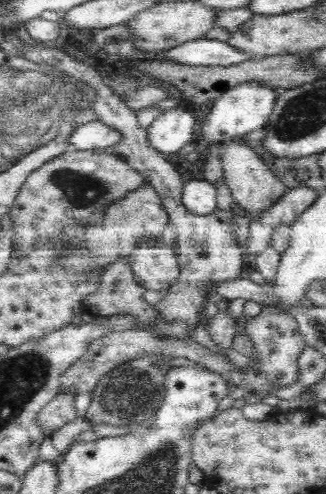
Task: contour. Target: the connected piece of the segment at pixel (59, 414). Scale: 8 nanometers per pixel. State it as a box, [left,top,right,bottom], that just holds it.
[38,393,78,436]

